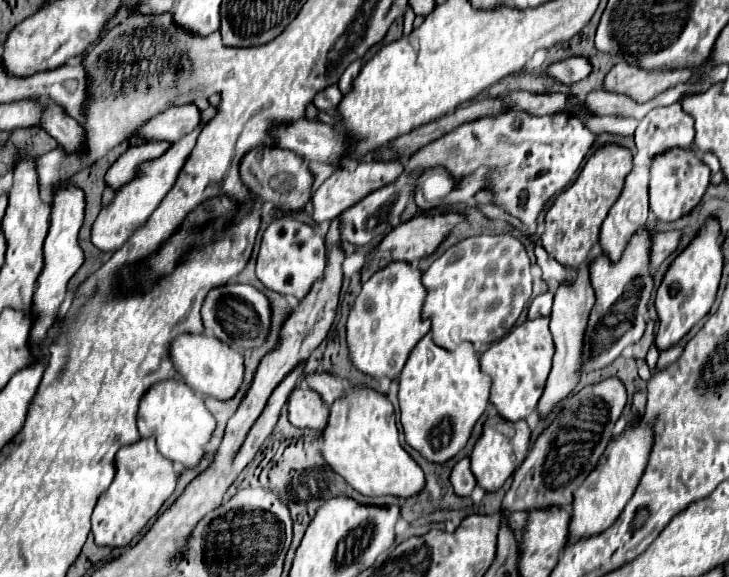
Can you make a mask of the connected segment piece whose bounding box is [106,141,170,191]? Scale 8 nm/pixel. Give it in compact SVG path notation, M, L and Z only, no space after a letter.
M162 141L142 143L142 145L128 147L128 151L108 169L108 173L106 173L106 185L112 191L118 191L120 187L124 187L126 183L130 183L138 175L138 169L140 169L142 163L162 157L168 147L170 147L170 143L162 143Z

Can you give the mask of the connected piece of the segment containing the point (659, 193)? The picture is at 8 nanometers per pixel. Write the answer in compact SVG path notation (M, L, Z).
M668 151L662 159L652 159L650 169L650 209L656 221L672 223L688 215L704 197L710 183L710 169L700 163L694 151Z

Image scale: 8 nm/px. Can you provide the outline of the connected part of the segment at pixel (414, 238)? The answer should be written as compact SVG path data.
M444 211L444 213L436 213L436 215L418 215L418 217L412 217L410 221L406 223L400 223L396 229L392 229L384 241L368 255L368 261L366 261L366 267L362 269L362 283L366 283L376 271L384 269L386 265L390 263L398 263L398 261L404 261L404 263L416 263L418 259L422 257L428 257L432 255L438 245L452 233L452 229L456 225L460 225L462 221L466 221L466 215L458 213L458 211Z

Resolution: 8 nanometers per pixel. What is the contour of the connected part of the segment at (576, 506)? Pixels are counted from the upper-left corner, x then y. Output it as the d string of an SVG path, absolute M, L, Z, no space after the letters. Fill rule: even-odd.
M636 421L630 427L626 427L624 433L608 445L602 459L598 461L598 467L588 475L586 483L582 483L582 487L578 487L578 491L574 493L566 545L574 545L580 539L598 535L618 519L624 505L634 495L638 479L642 477L642 471L646 467L648 453L650 453L650 427L642 427L642 421Z

